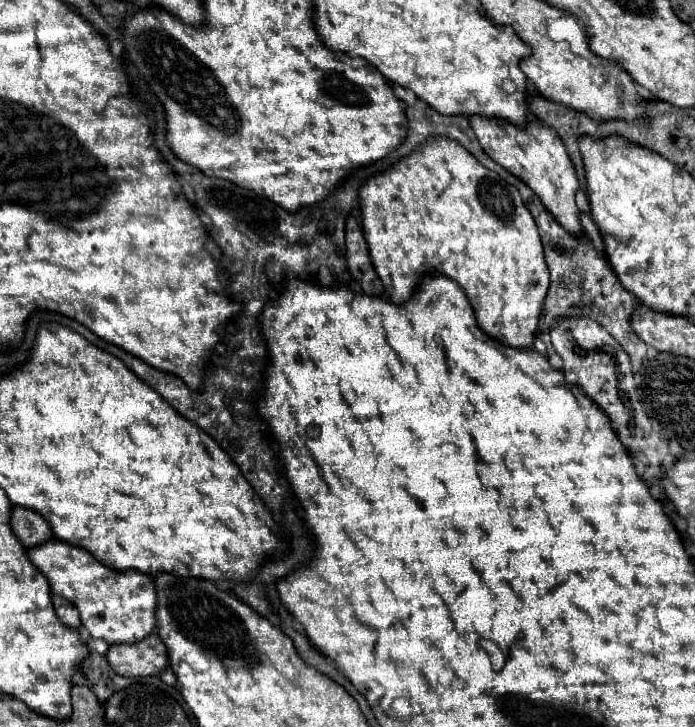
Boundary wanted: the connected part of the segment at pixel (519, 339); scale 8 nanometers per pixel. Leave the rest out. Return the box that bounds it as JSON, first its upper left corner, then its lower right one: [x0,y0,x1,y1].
[358,139,550,349]

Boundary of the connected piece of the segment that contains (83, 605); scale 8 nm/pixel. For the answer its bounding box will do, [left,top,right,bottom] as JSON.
[28,539,156,645]

